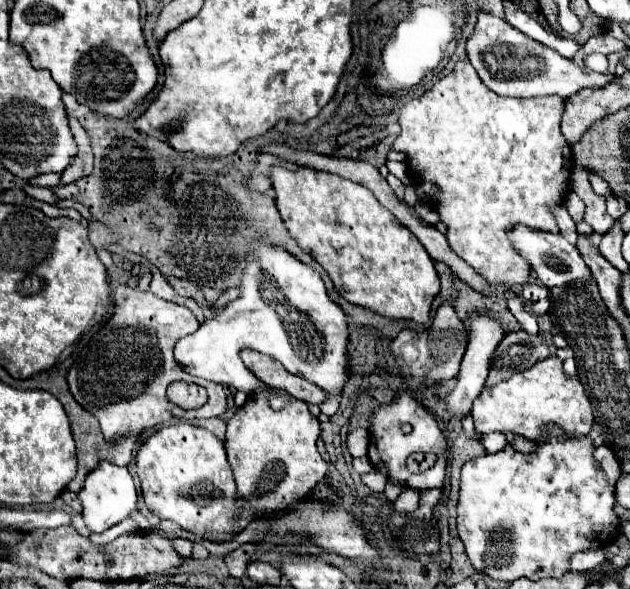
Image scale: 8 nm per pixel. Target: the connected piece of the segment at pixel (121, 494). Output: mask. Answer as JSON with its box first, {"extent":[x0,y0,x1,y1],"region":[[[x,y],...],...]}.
{"extent":[78,462,138,532],"region":[[[102,462],[92,472],[92,476],[86,478],[84,488],[78,492],[78,498],[82,502],[82,508],[84,508],[82,516],[84,516],[86,526],[90,528],[90,532],[104,532],[110,526],[126,520],[136,510],[138,494],[136,494],[134,480],[132,480],[128,468],[120,468],[116,464]]]}

